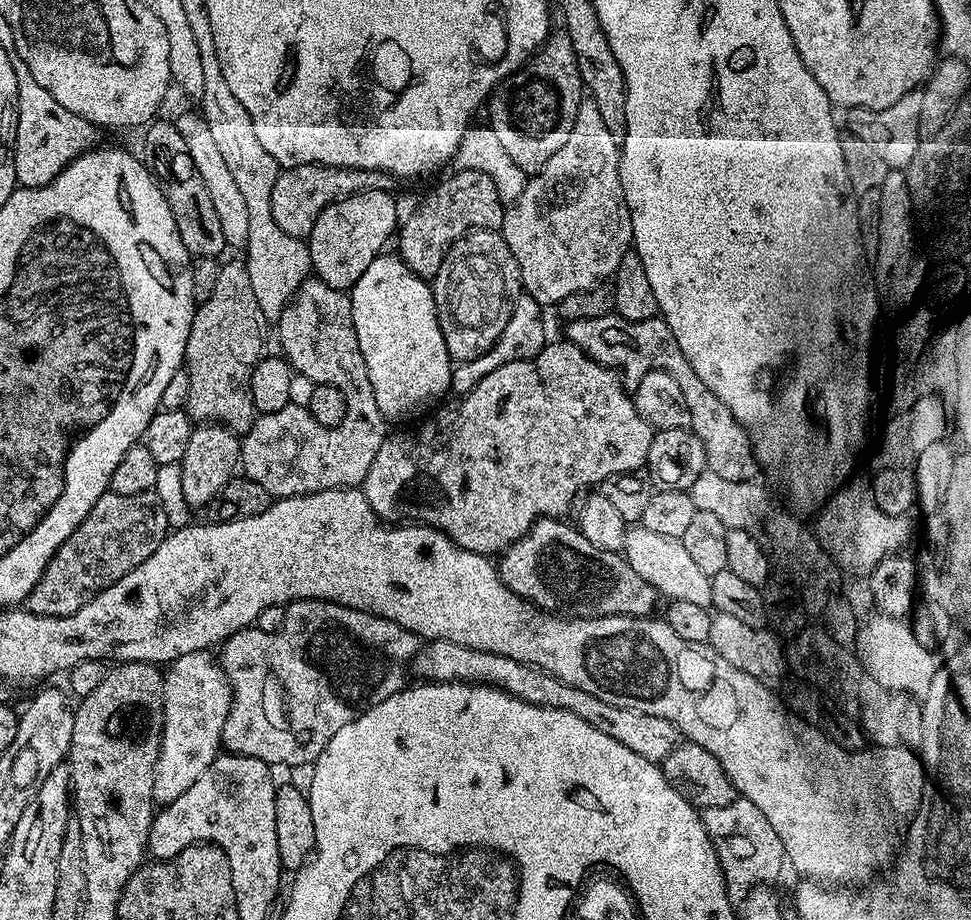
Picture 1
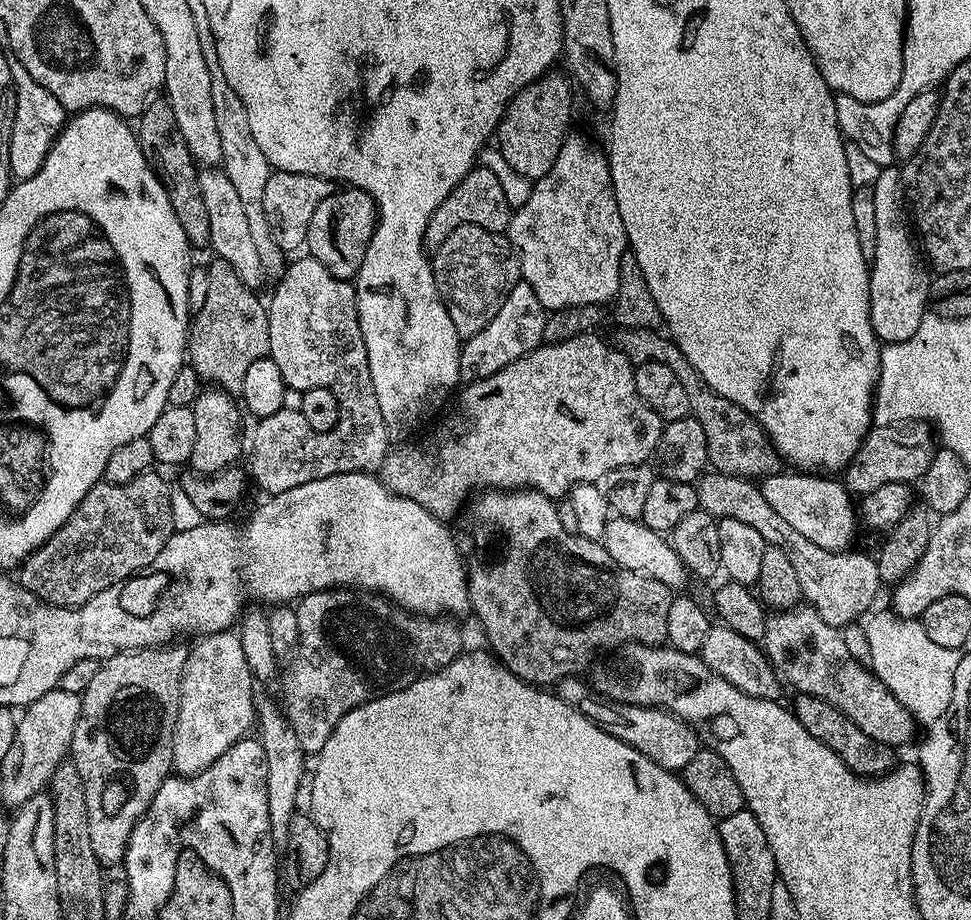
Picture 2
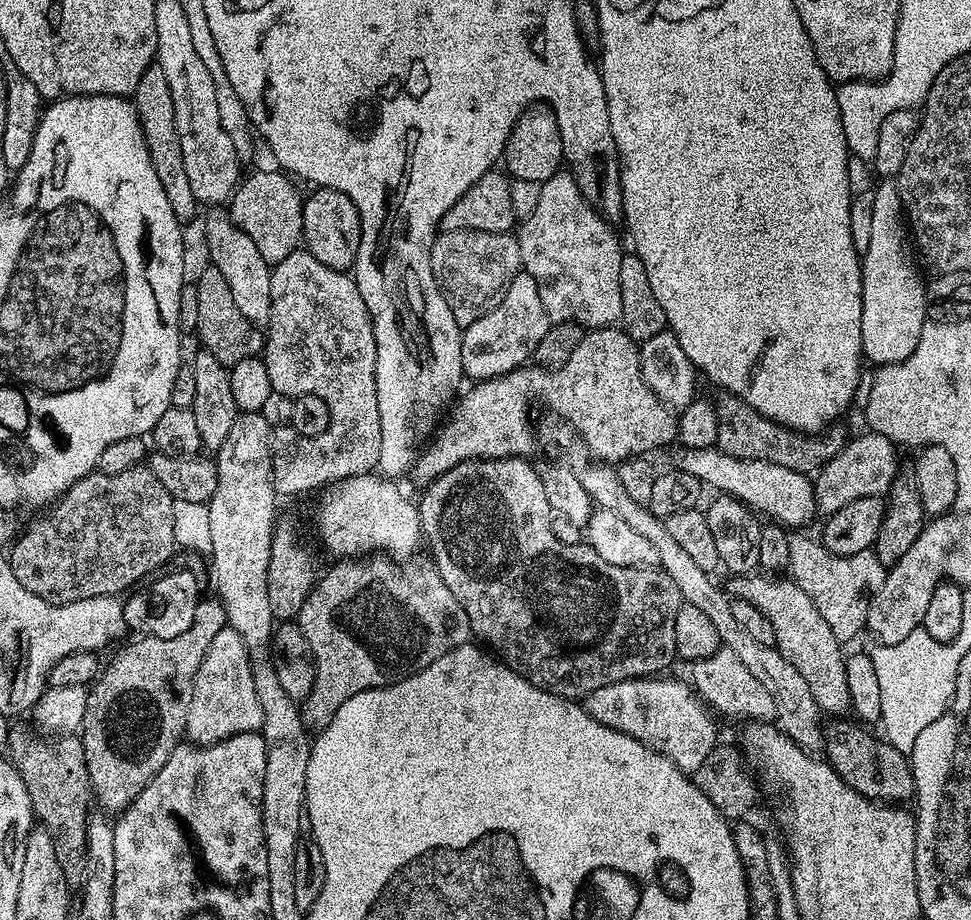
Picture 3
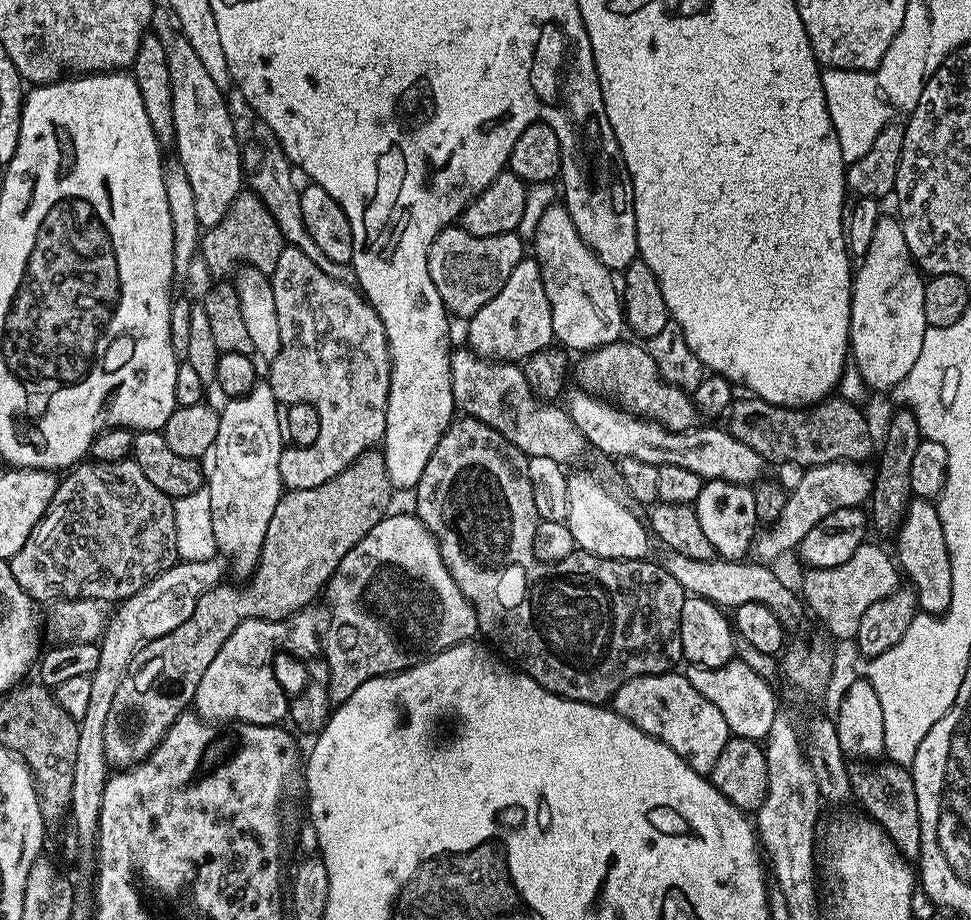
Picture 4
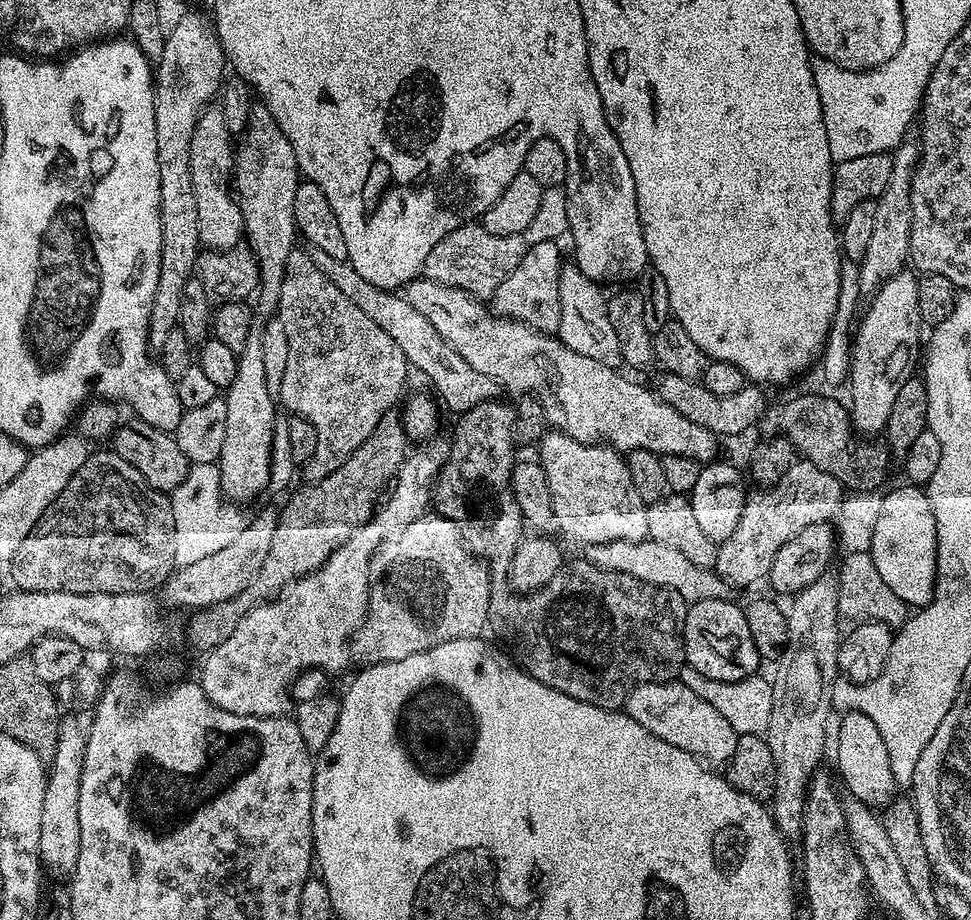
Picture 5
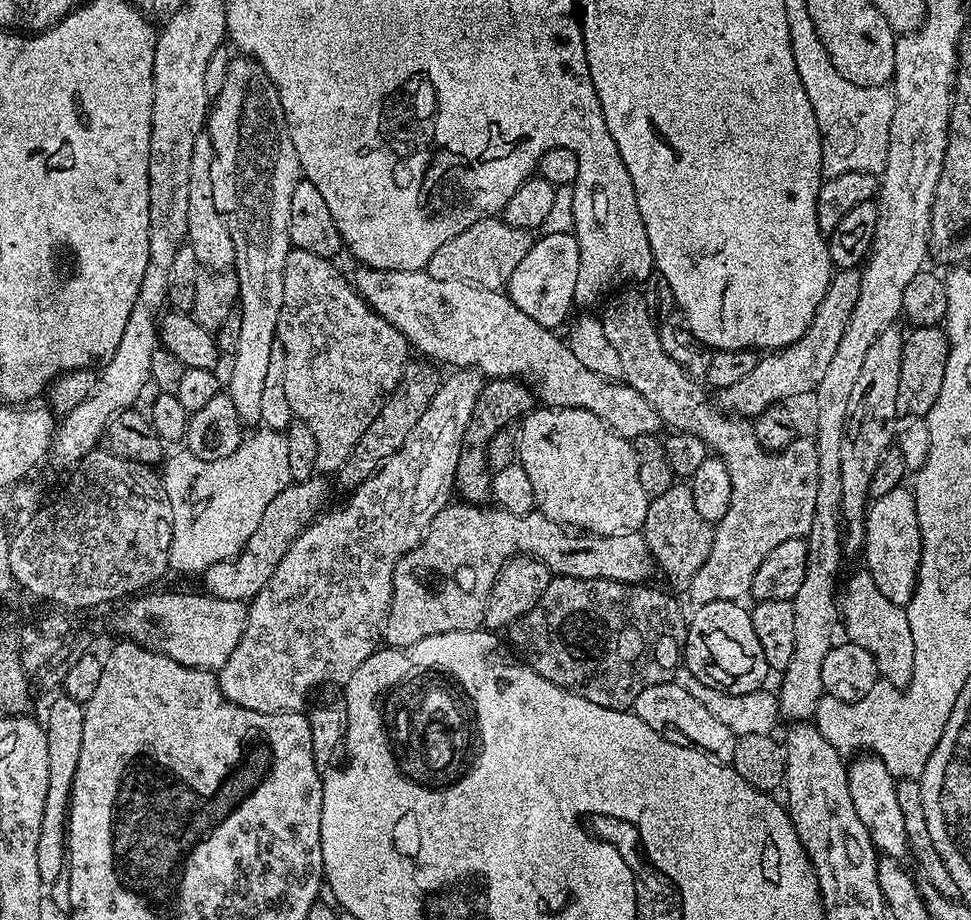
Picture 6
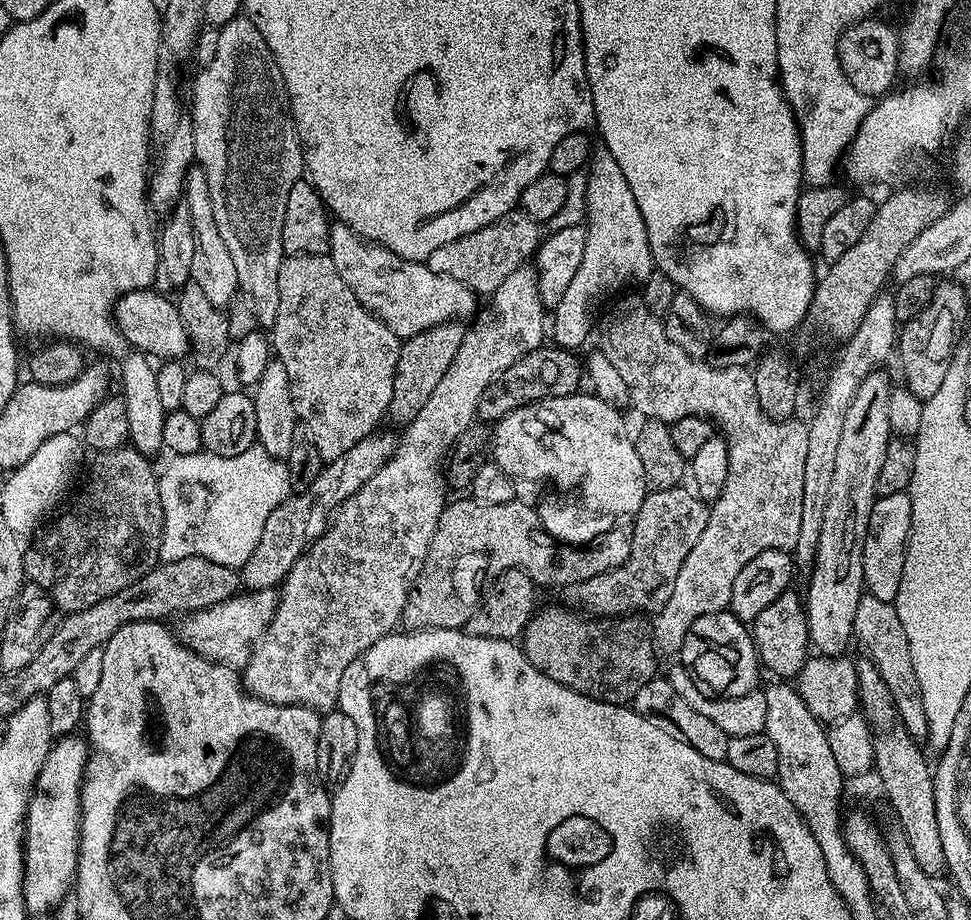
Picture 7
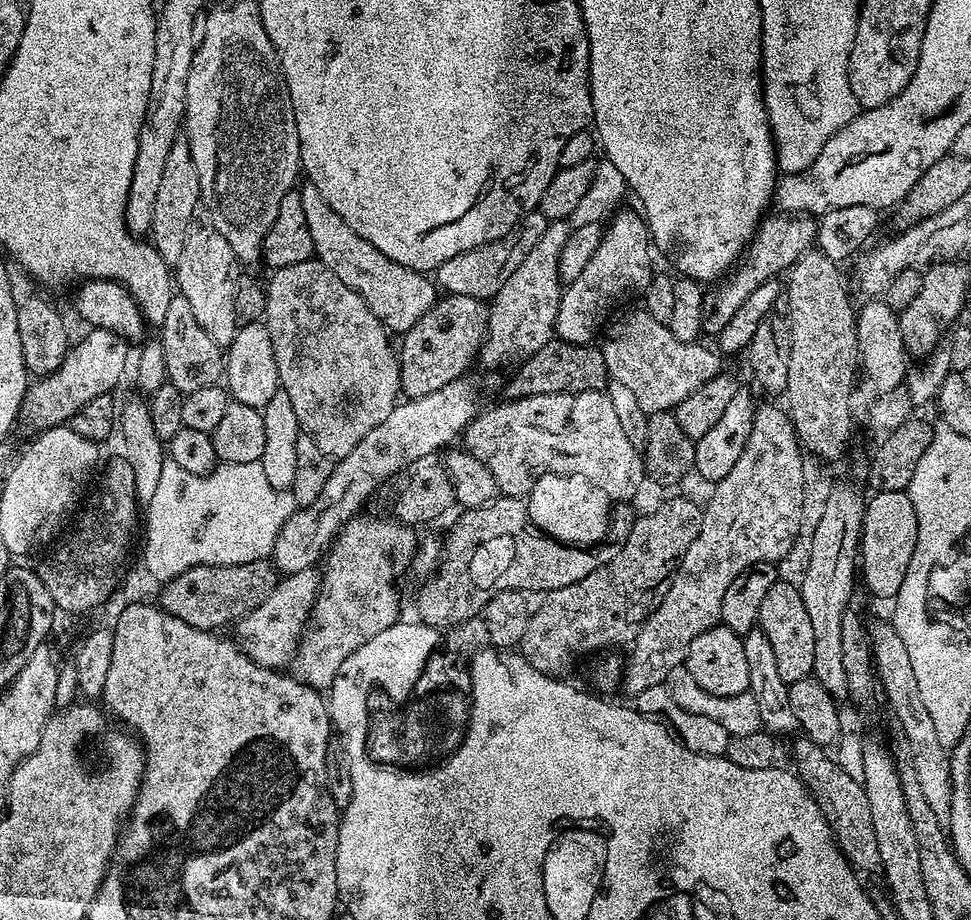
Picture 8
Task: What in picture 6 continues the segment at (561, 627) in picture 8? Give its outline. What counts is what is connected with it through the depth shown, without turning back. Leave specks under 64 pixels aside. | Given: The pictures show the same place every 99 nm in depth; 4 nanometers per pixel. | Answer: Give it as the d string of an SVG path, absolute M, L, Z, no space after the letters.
M674 482L666 494L658 494L648 501L642 535L655 567L659 571L661 568L672 580L687 582L692 579L710 554L713 531L713 525L702 518L702 514L698 514L698 505L687 483Z

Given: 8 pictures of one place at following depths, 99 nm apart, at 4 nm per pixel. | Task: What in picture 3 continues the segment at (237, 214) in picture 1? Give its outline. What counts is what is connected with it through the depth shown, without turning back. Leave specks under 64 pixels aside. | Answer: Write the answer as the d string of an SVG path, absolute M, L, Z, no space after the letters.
M213 207L209 212L212 213L204 220L204 240L208 243L208 256L212 259L209 260L211 267L222 270L222 278L226 278L238 310L242 310L242 314L250 318L252 324L267 325L271 308L272 268L264 261L262 254L258 254L258 246L254 246L254 238L243 232L223 207Z

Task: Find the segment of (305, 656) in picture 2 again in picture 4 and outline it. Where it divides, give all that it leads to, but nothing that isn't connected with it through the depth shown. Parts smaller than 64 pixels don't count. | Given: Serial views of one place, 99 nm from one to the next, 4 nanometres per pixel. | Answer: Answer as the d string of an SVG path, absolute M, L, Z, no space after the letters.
M385 514L368 531L366 538L362 538L354 545L350 554L346 554L346 558L342 558L338 570L328 581L326 597L328 596L328 604L332 607L332 613L329 614L328 620L326 616L326 623L322 628L322 659L327 662L330 670L330 698L333 705L346 702L346 698L350 698L350 694L354 694L354 690L358 690L358 686L362 686L362 682L370 682L370 678L375 676L389 676L395 672L404 672L407 668L421 664L423 660L429 660L432 656L437 656L438 653L453 648L455 644L471 641L478 632L476 612L472 608L472 603L465 598L462 590L458 590L458 582L454 582L454 578L440 553L440 544L432 537L430 529L415 514L408 514L408 516L392 515Z

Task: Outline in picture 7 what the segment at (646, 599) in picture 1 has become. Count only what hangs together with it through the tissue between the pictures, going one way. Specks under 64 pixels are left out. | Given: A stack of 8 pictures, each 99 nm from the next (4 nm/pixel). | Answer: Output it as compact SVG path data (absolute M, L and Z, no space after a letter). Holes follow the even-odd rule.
M541 346L533 352L527 352L514 366L502 370L490 386L482 392L482 398L478 398L477 417L484 422L501 420L506 414L518 410L522 406L532 403L534 400L545 400L555 396L574 396L581 391L580 380L585 379L586 368L575 351L559 346ZM541 607L535 613L525 626L522 635L524 656L539 672L546 674L546 678L554 678L554 682L588 696L591 700L601 700L607 704L631 705L638 690L642 690L642 686L646 686L646 682L650 682L657 675L658 649L649 621L647 624L644 621L647 619L636 614L619 618L589 618L571 607L568 608Z

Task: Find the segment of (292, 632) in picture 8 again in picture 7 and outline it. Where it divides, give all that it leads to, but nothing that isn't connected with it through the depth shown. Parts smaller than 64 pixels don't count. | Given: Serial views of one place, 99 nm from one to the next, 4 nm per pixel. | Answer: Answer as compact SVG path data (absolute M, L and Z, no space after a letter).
M276 588L241 591L226 598L226 602L206 606L206 610L187 613L179 621L181 622L180 628L178 627L180 641L202 658L225 664L227 668L243 669L252 656L253 648L260 643L264 633L267 632L279 601L280 594Z

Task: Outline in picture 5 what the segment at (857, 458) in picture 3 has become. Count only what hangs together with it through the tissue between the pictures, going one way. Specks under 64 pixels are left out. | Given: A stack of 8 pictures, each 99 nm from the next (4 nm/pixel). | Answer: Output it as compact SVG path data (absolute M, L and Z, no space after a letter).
M797 459L773 488L753 491L744 501L742 518L738 518L738 530L734 530L734 534L718 547L715 572L733 589L748 588L760 579L763 581L778 550L806 526L831 521L845 497L841 482L834 478L834 474L818 470L818 466L806 459Z

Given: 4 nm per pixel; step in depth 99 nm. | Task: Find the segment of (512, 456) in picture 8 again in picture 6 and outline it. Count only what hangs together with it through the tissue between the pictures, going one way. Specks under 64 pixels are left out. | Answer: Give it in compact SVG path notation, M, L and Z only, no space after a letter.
M537 407L518 424L518 463L530 474L536 508L554 523L584 534L613 536L619 532L640 532L646 522L649 496L638 482L638 462L632 440L619 436L602 418L581 408Z

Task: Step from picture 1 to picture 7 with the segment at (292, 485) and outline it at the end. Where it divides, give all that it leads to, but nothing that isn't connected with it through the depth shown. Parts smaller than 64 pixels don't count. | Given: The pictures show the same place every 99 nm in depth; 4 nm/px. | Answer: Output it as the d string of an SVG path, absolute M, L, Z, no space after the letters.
M289 255L284 259L278 270L278 318L270 329L270 348L280 359L282 366L286 366L286 374L290 378L290 394L294 398L299 423L303 427L304 424L308 427L307 435L314 442L314 446L318 446L318 454L325 462L336 460L342 454L346 454L350 450L350 446L358 446L358 442L362 442L362 438L371 436L381 427L380 419L383 421L387 417L390 398L394 394L394 374L398 366L401 343L401 337L390 331L373 312L368 310L365 304L358 302L354 290L350 290L350 286L346 286L346 282L342 282L342 274L338 274L338 270L334 270L334 262L328 255Z

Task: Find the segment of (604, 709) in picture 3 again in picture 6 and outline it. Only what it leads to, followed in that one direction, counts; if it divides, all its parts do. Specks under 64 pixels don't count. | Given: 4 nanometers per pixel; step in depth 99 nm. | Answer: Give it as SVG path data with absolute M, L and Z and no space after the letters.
M674 682L646 686L646 690L638 694L631 711L635 712L638 718L642 718L642 722L646 722L650 730L654 730L671 744L699 748L711 760L716 760L719 764L731 765L737 736L720 719L714 718L714 714L710 714L710 710L706 710L706 706L698 702L698 698L682 690L682 686Z

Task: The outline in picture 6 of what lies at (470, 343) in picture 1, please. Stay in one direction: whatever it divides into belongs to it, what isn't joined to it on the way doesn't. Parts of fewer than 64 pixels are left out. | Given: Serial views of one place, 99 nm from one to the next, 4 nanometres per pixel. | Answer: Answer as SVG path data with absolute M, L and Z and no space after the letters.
M488 216L466 226L462 234L454 234L450 242L442 242L442 246L434 250L434 258L430 258L426 270L434 278L465 280L468 284L500 290L507 285L518 262L526 258L526 250L530 250L533 239L533 233L529 229L510 226L502 218Z

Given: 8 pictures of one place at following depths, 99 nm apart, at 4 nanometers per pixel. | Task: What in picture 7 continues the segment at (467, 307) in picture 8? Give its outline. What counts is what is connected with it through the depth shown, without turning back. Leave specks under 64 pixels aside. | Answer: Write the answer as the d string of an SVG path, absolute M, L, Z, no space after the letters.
M449 322L407 337L400 345L400 357L394 374L394 394L390 398L387 419L399 426L406 426L426 406L430 394L438 387L438 382L450 370L458 348L462 346L466 328L463 323Z

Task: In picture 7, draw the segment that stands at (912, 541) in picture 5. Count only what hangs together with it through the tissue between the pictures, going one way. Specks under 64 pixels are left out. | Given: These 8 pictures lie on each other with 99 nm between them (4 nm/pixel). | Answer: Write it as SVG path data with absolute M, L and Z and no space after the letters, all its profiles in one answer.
M907 492L877 496L870 510L866 542L862 550L862 574L867 595L895 601L898 582L902 582L902 566L906 562L906 546L912 529L912 511Z

